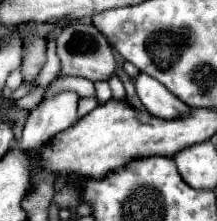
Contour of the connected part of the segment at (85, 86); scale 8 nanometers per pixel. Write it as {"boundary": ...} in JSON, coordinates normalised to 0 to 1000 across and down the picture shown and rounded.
{"boundary":[[[272,353],[226,407],[207,434],[244,434],[263,425],[272,407],[346,407],[355,425],[373,434],[410,434],[410,443],[447,443],[447,416],[438,416],[438,380],[419,362],[392,362],[392,353]]]}

